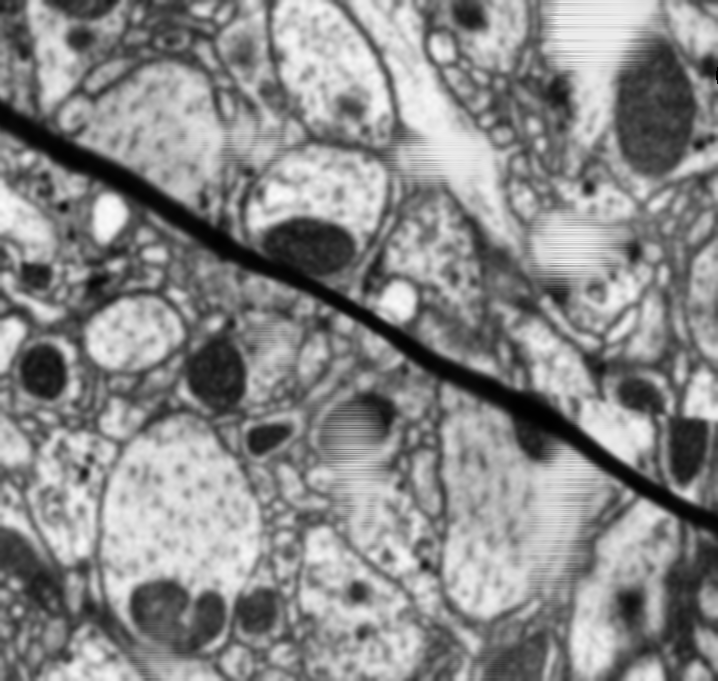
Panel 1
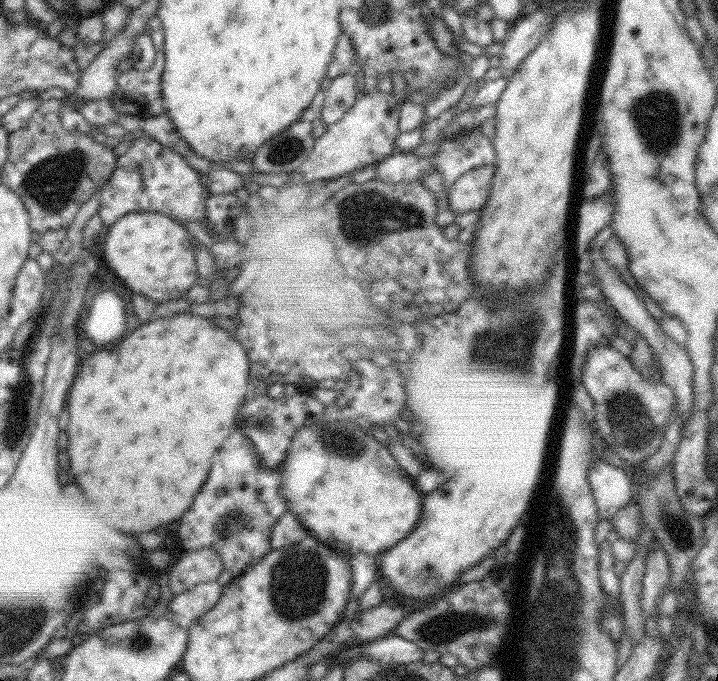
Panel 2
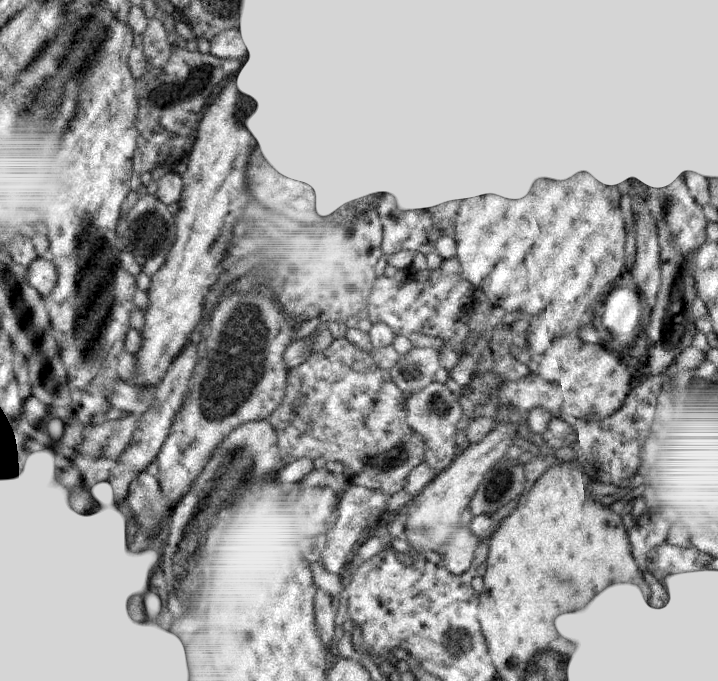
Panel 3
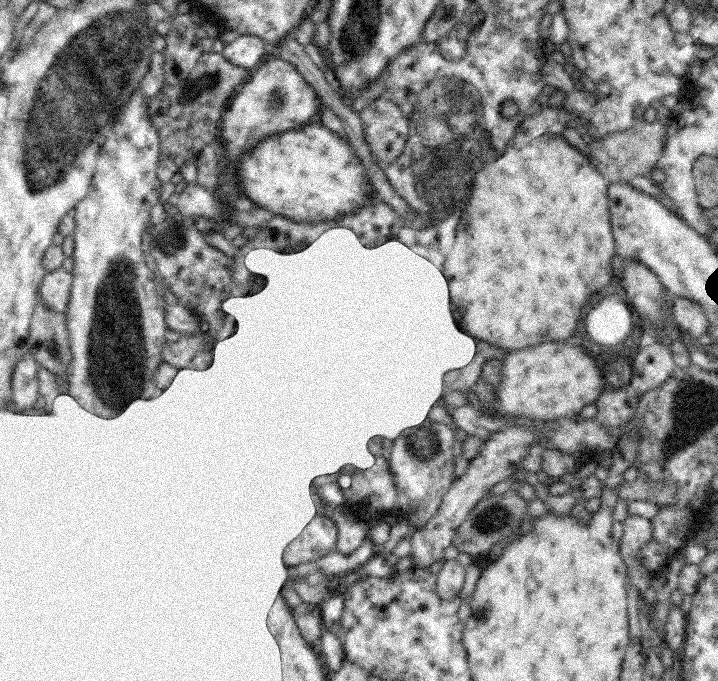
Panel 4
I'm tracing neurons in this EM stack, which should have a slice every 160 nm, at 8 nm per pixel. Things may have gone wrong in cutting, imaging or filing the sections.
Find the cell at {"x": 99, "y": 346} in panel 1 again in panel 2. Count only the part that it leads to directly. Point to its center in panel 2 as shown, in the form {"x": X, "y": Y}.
{"x": 154, "y": 253}

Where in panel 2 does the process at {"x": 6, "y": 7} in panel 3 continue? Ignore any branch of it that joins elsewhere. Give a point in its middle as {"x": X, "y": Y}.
{"x": 642, "y": 662}

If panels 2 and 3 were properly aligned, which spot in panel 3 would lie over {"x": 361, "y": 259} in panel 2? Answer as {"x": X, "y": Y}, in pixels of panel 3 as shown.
{"x": 390, "y": 401}

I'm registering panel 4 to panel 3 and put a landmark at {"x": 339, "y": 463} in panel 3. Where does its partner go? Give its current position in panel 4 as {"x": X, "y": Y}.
{"x": 327, "y": 489}

